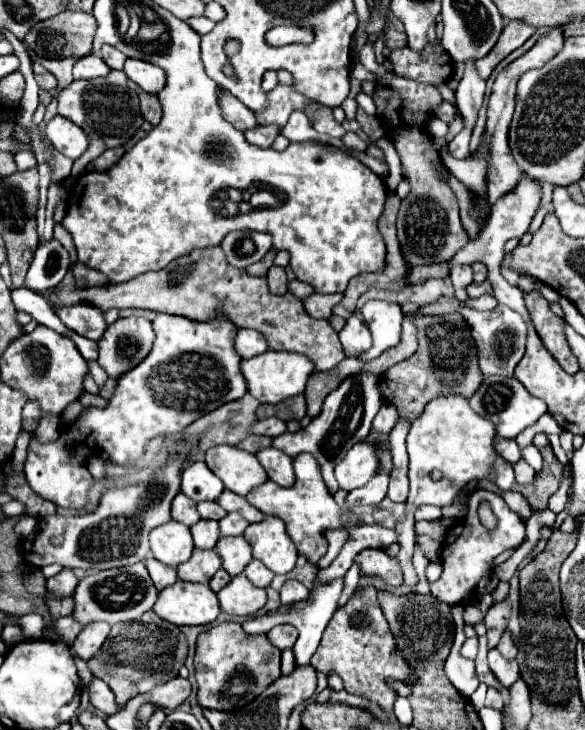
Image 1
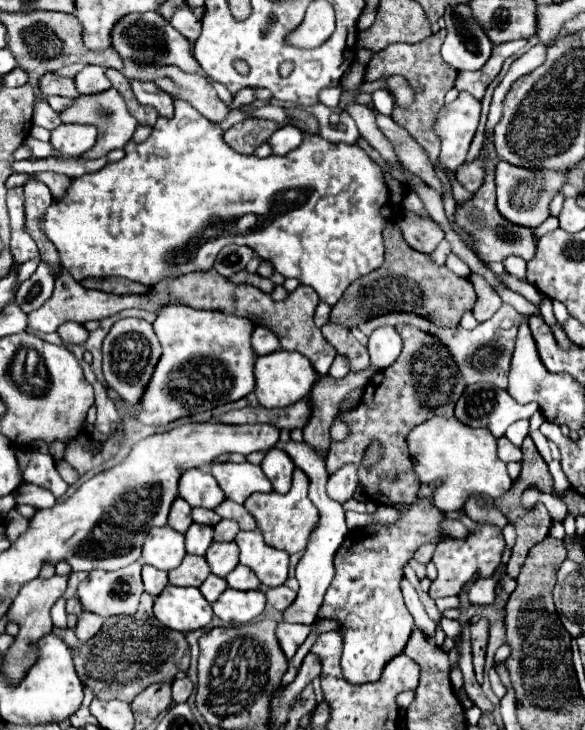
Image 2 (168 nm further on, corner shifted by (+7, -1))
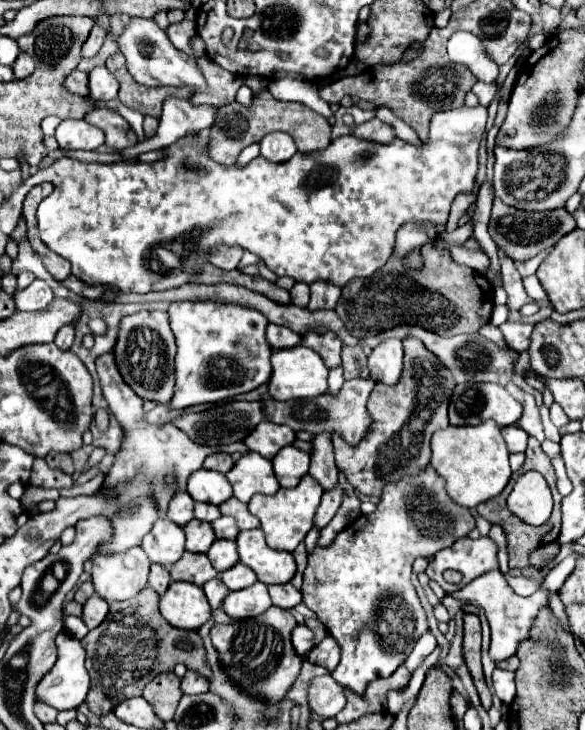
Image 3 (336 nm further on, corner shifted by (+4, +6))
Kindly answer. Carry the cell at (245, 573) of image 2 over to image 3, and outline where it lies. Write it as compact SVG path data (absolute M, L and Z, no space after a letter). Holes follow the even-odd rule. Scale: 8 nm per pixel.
M237 563L233 565L231 569L223 571L221 573L221 581L231 589L231 591L239 591L239 589L245 589L245 587L251 587L257 577L255 573L251 573L251 569L247 569L243 563Z

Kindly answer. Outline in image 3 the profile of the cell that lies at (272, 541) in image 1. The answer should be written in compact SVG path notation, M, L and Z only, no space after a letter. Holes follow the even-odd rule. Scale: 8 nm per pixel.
M261 529L241 531L235 539L239 549L239 561L253 569L257 581L265 585L289 583L295 577L297 565L291 553L269 549Z

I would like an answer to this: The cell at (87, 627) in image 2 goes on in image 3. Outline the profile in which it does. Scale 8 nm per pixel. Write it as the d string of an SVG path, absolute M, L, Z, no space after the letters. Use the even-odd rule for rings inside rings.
M93 595L93 597L89 597L85 601L85 605L83 605L83 617L81 619L85 621L85 625L89 629L95 629L97 625L103 623L103 619L107 617L107 613L109 613L109 603L103 601L103 597Z

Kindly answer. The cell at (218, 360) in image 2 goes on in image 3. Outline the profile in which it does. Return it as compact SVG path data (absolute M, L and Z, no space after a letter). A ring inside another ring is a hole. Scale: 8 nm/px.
M177 301L169 305L169 317L171 317L171 329L177 339L177 357L175 357L177 383L175 383L175 397L169 403L173 409L185 409L197 403L215 403L231 399L241 393L253 391L269 381L271 377L269 357L273 349L265 339L265 329L269 321L261 311L221 301Z

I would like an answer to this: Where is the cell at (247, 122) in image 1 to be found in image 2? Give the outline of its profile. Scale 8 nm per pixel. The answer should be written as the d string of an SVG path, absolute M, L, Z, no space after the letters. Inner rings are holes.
M124 62L124 76L138 76L142 80L154 80L164 88L164 92L172 96L180 96L188 100L202 116L206 116L212 122L222 122L230 108L218 98L212 84L202 74L188 74L180 72L180 68L148 68L132 62Z

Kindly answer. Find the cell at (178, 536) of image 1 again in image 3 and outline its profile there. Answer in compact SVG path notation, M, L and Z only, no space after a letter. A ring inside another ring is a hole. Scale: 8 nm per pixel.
M157 519L153 529L143 537L143 551L151 559L151 563L169 567L185 551L185 531L169 519Z

